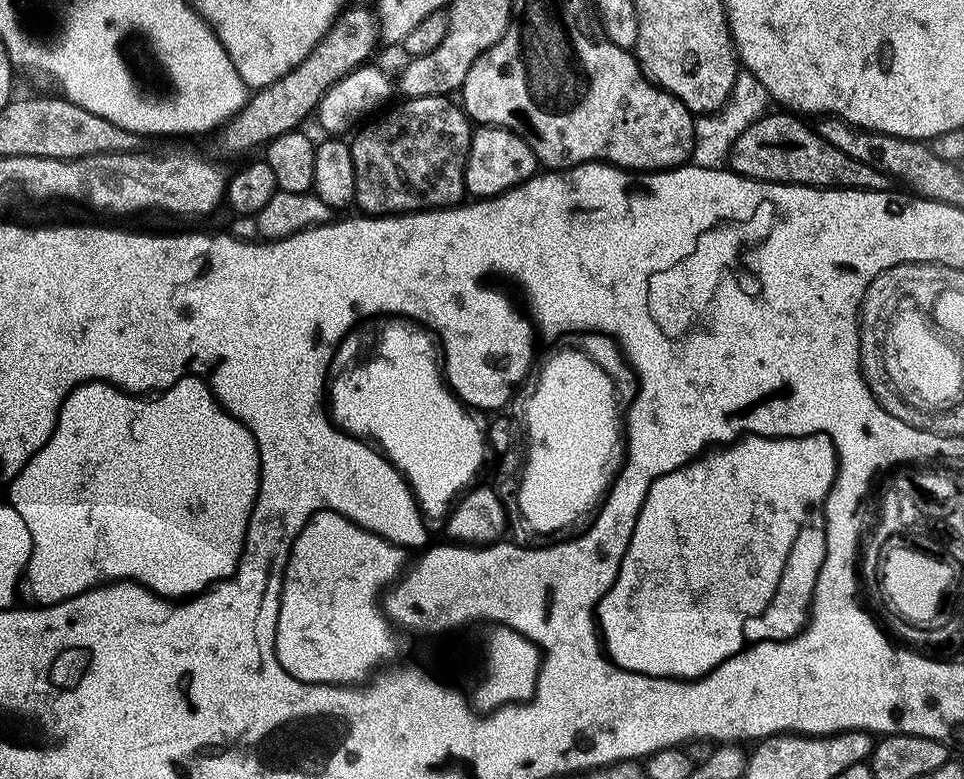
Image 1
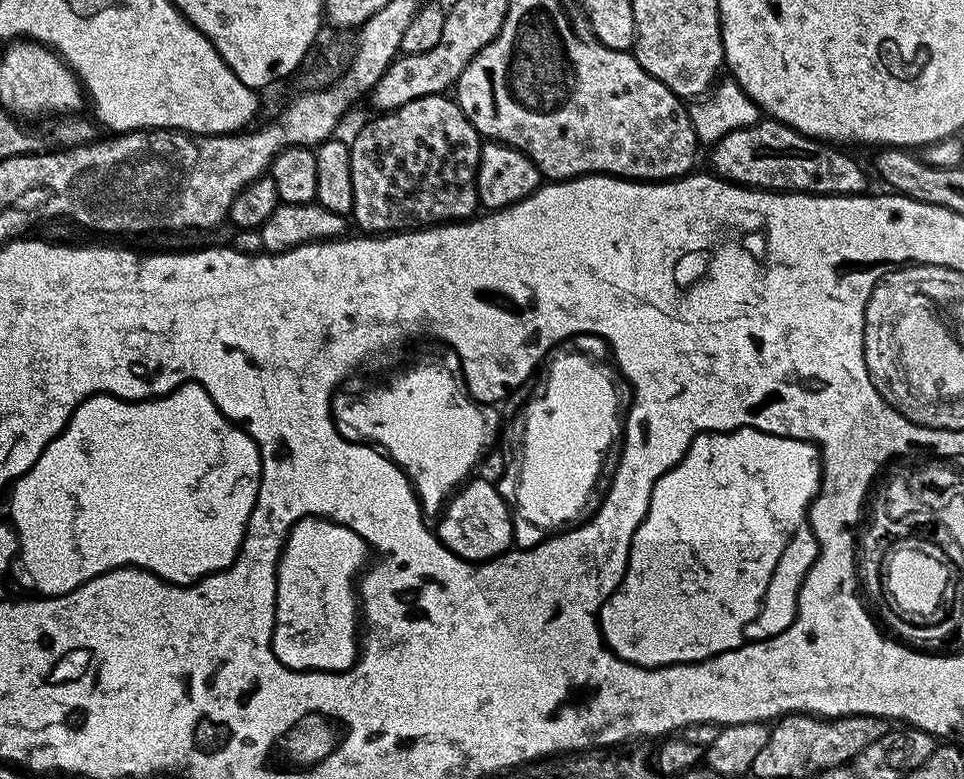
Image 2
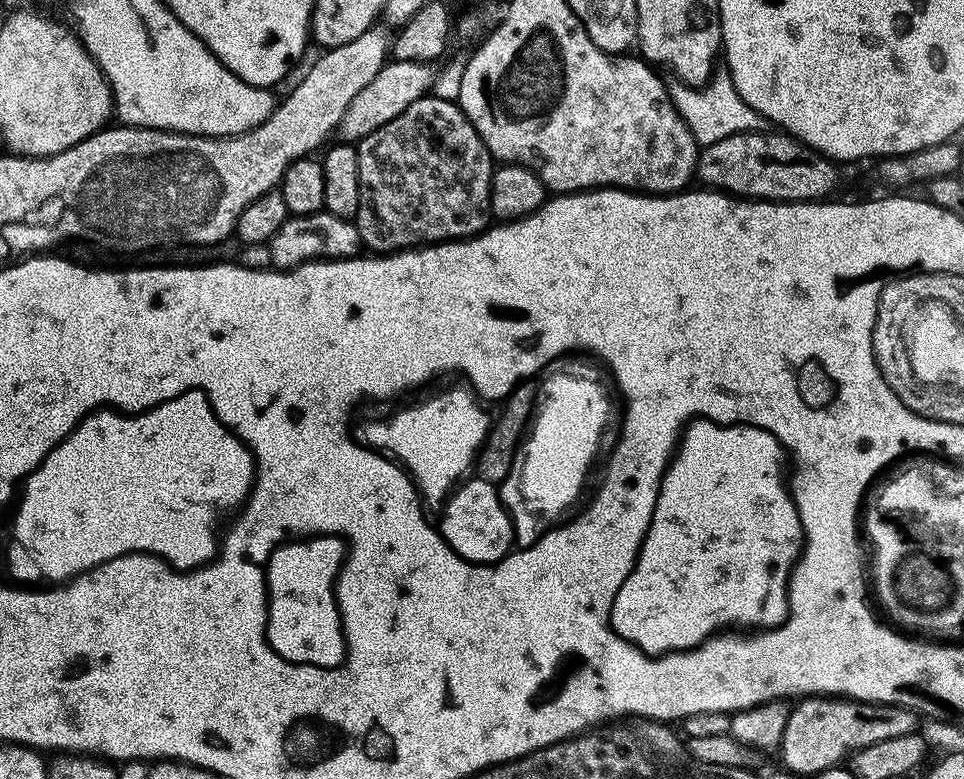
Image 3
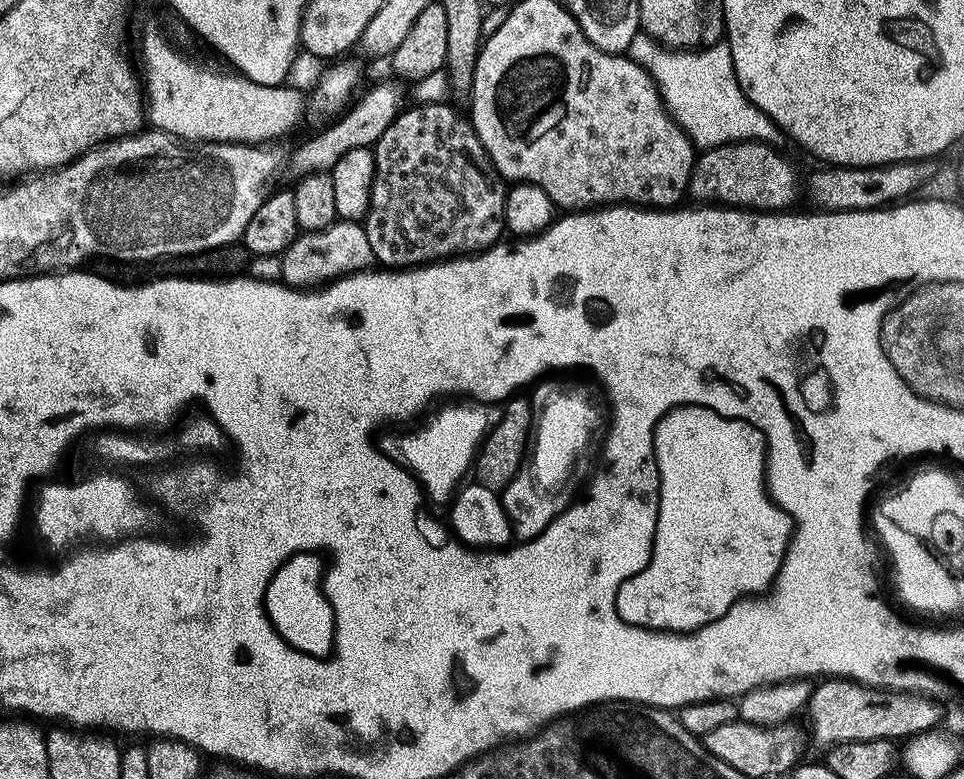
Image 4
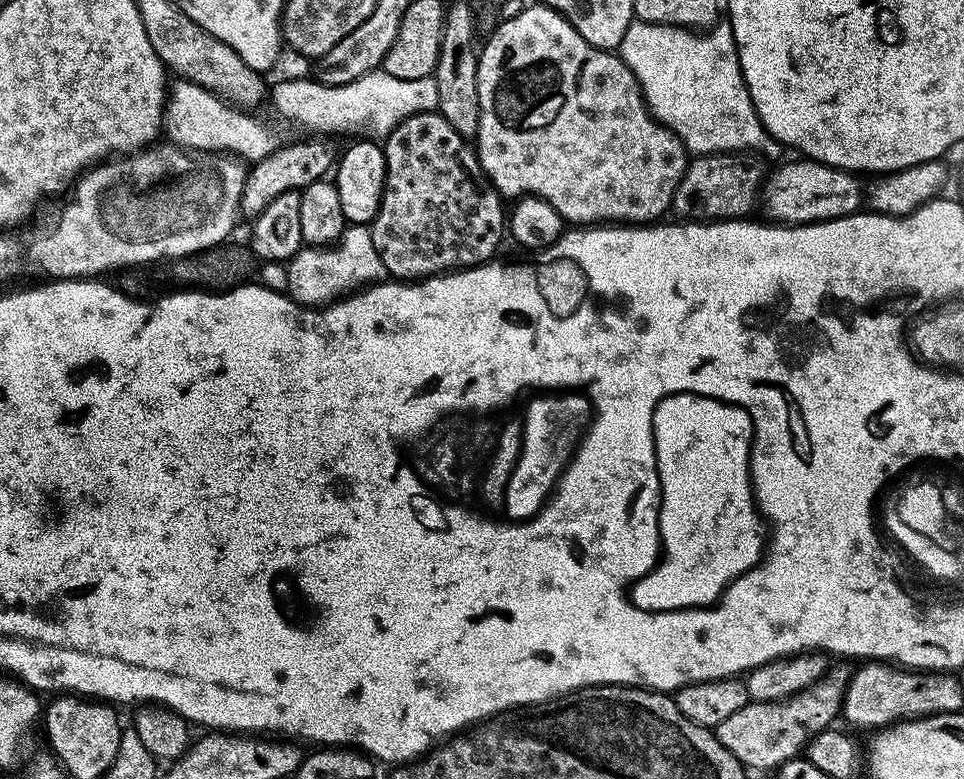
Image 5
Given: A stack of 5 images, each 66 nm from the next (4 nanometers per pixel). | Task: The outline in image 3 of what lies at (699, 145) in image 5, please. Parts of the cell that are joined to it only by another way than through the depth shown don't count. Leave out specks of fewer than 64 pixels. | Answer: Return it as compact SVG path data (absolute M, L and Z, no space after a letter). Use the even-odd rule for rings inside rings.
M717 71L702 89L683 84L676 86L671 89L670 95L701 147L713 145L736 133L759 131L763 125L763 117L738 94L727 71Z

